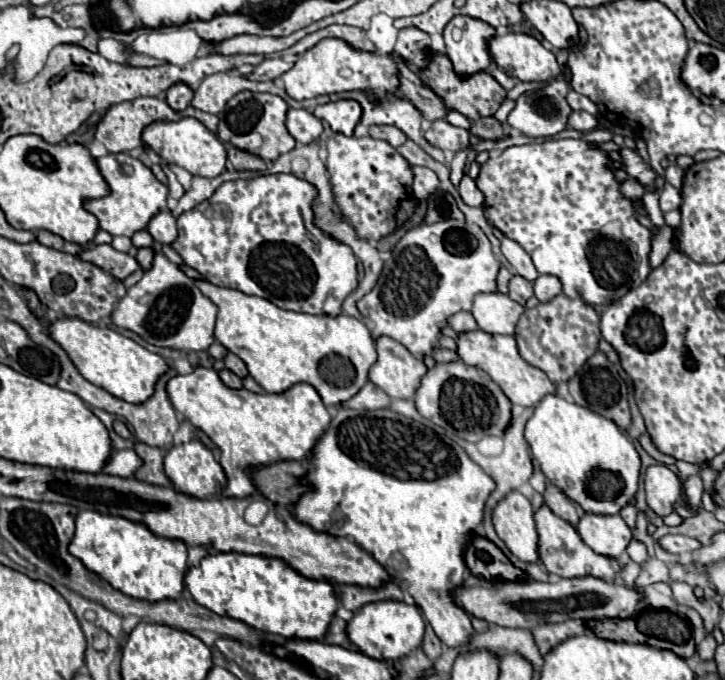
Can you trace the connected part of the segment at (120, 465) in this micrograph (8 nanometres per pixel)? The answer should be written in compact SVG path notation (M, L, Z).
M115 450L107 458L103 472L121 476L121 478L131 478L135 468L139 468L139 464L143 464L143 462L139 460L139 456L135 456L135 450Z

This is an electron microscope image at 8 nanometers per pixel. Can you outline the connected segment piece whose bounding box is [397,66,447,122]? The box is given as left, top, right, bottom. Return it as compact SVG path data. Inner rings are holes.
M405 66L399 68L399 88L397 88L397 92L399 92L399 96L407 98L421 112L421 116L429 122L445 118L445 114L447 114L443 100L439 100L439 96L435 96L435 92L431 92L427 86L413 84L411 80L405 80Z

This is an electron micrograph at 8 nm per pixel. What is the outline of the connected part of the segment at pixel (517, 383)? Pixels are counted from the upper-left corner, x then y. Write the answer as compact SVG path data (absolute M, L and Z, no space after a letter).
M477 328L477 330L471 330L471 332L459 332L455 342L457 342L457 356L465 364L471 364L471 366L477 366L477 368L485 370L491 376L491 380L499 384L499 388L505 392L505 396L513 404L535 406L535 404L539 404L539 400L545 394L555 394L555 390L557 390L557 386L551 384L551 380L547 380L547 376L539 368L527 364L519 356L519 350L517 350L517 344L515 344L513 336L489 334L489 332L483 332L483 330Z

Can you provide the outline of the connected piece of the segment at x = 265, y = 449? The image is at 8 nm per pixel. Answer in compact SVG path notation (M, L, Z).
M197 366L189 374L173 376L167 382L165 390L177 414L189 420L199 430L203 430L219 446L219 462L225 464L225 474L227 474L227 486L223 490L223 496L227 498L247 498L255 492L255 488L251 488L251 480L247 480L247 468L251 468L251 464L271 464L271 460L293 460L293 458L305 460L311 454L315 440L319 440L319 436L323 434L323 428L327 428L327 424L331 422L331 414L325 408L323 400L319 400L315 388L311 388L311 384L305 382L293 384L289 390L279 394L269 394L269 392L257 394L245 388L231 390L219 380L219 374L213 368Z

